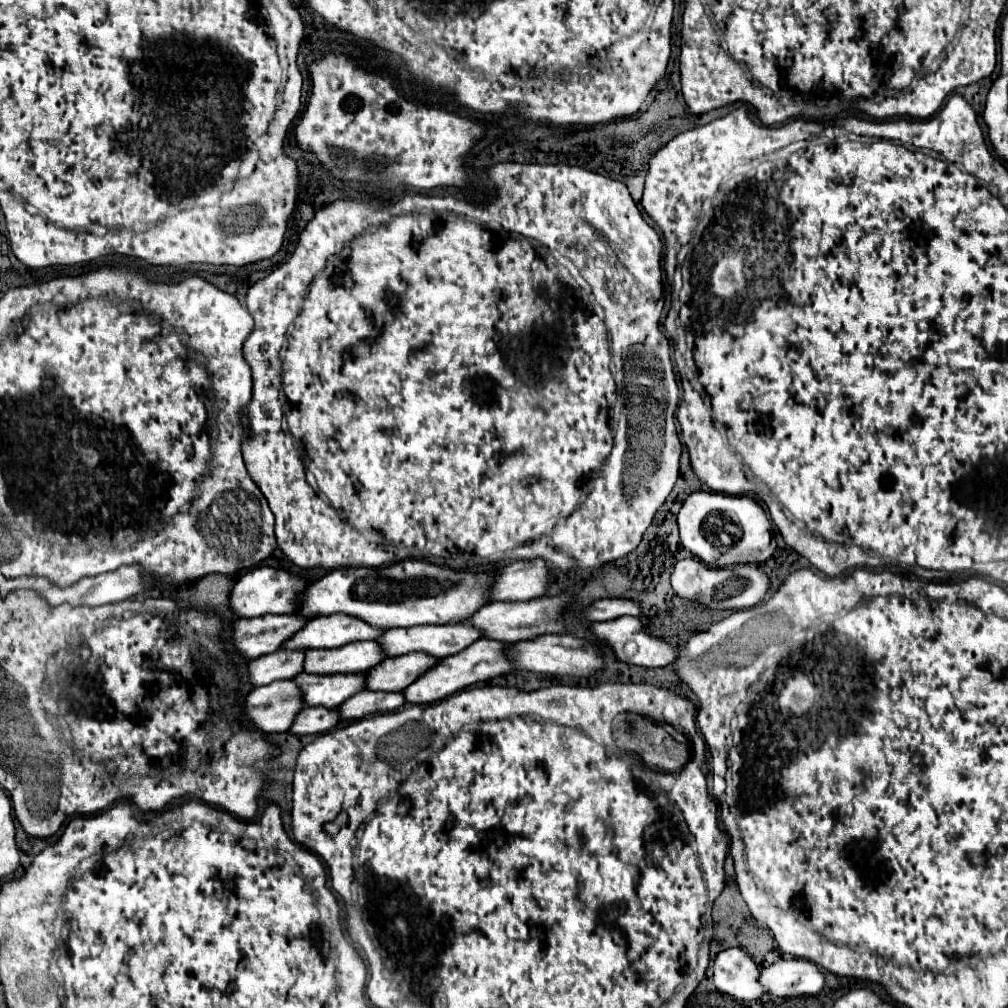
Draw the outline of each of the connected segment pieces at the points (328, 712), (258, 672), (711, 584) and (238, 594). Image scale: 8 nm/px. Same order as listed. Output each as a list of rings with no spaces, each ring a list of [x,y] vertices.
[[[301,709],[289,729],[291,735],[315,735],[333,729],[339,723],[333,709]]]
[[[269,653],[269,655],[261,655],[257,659],[249,661],[249,683],[253,687],[261,687],[261,685],[269,685],[273,681],[281,681],[281,679],[291,679],[293,675],[301,673],[301,665],[303,665],[303,653]]]
[[[681,559],[675,563],[671,573],[671,587],[677,597],[701,603],[709,609],[747,609],[757,605],[769,587],[769,577],[751,567],[751,565],[737,565],[737,567],[709,567],[697,559]]]
[[[255,567],[247,571],[233,587],[231,597],[229,597],[229,607],[235,617],[263,617],[267,613],[293,613],[293,593],[301,589],[301,585],[307,585],[303,579],[293,577],[291,573],[283,569],[273,569],[273,567]]]

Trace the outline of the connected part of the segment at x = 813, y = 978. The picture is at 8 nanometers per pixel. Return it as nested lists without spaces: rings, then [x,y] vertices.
[[[781,959],[761,969],[759,983],[771,997],[799,997],[817,995],[825,979],[815,963],[805,959]]]

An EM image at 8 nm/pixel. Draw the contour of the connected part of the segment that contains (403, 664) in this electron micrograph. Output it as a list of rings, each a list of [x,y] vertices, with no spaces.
[[[407,653],[401,657],[387,657],[375,667],[365,671],[365,689],[369,691],[401,691],[417,673],[423,673],[433,665],[437,657],[425,657],[425,653]]]

